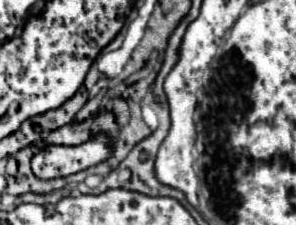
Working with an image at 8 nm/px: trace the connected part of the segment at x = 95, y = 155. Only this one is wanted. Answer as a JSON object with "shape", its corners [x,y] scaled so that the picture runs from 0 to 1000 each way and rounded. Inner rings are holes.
{"shape":[[[348,600],[253,653],[166,644],[159,662],[132,671],[105,707],[105,760],[139,804],[226,787],[240,769],[260,769],[341,724],[348,707],[368,698],[368,680],[375,680],[368,627]]]}

